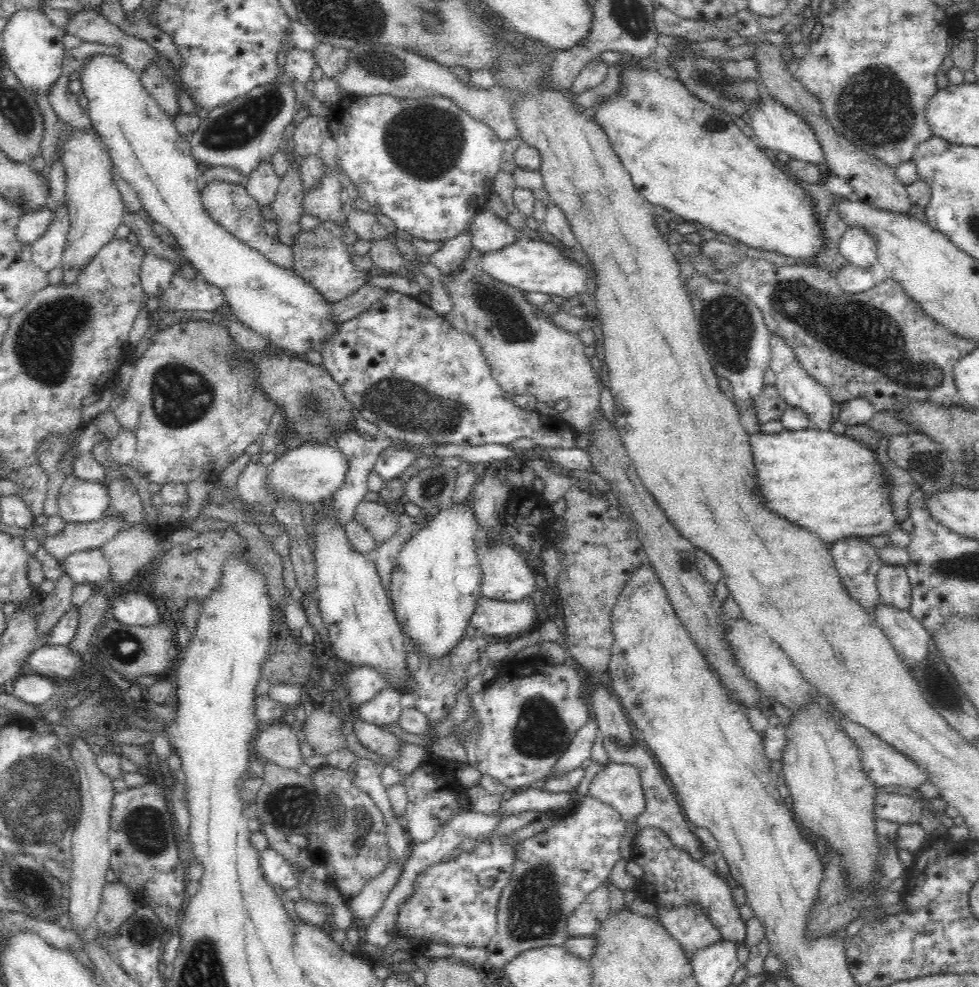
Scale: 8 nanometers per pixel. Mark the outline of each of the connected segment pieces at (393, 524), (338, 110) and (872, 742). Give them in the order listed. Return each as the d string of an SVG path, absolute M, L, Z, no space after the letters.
M362 501L355 508L353 516L372 535L376 546L388 542L399 529L399 521L384 502Z
M390 95L347 96L332 104L329 110L330 113L326 116L329 132L338 143L336 153L338 153L341 168L357 190L358 197L366 204L376 208L384 216L388 216L396 228L405 230L410 236L416 236L422 240L446 240L458 236L464 228L469 226L472 217L486 208L489 196L493 192L494 177L504 166L502 156L504 142L495 135L488 125L472 118L466 111L456 106L452 100L446 97L400 99Z
M844 717L840 718L838 723L840 723L840 729L850 737L854 747L858 747L858 757L860 757L860 763L862 763L860 769L866 773L866 777L879 789L892 789L898 786L909 786L912 789L917 789L927 780L926 771L922 767L918 767L914 761L890 747L888 743L868 731L866 727Z

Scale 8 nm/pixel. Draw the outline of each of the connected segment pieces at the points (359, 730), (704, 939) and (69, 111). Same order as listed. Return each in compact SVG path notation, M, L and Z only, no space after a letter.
M352 711L349 715L353 717L353 730L357 738L368 750L380 754L388 761L398 754L398 737L394 733L361 718L355 718Z
M657 906L660 923L676 939L690 962L694 953L705 946L722 940L721 933L713 926L700 907L664 907Z
M65 75L58 76L56 82L48 88L46 96L54 113L62 121L71 124L73 128L83 128L83 130L93 128L87 110L83 110L79 106L77 95L72 93L68 87L68 77Z

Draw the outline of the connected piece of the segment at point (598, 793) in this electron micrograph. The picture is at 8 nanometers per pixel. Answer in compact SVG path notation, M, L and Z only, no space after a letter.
M610 762L602 766L602 769L595 774L594 780L590 782L588 794L597 800L612 806L612 808L616 809L616 811L622 815L622 819L624 819L627 825L627 832L622 837L622 842L620 842L620 853L622 854L621 858L628 862L631 853L630 846L634 844L632 840L634 840L634 837L637 835L635 833L635 828L633 828L633 824L631 823L637 818L637 815L640 815L645 810L646 807L638 769L632 767L632 765Z

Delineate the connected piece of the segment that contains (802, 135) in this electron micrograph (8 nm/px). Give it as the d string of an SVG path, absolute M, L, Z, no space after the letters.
M765 96L758 106L752 106L752 110L748 110L746 122L754 130L757 142L761 147L782 151L792 159L816 164L825 176L830 173L821 144L818 142L814 131L808 123L804 122L802 117L788 111L786 106Z

